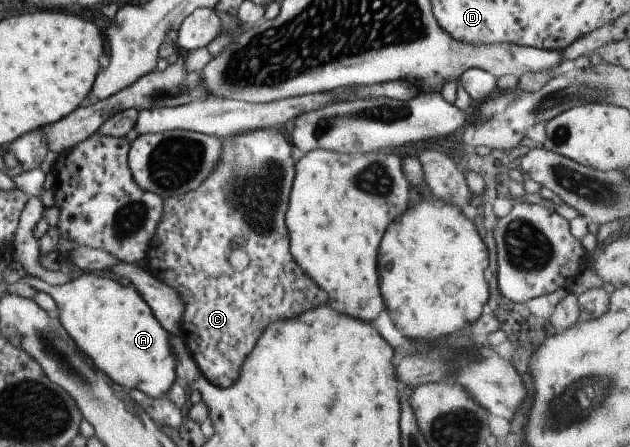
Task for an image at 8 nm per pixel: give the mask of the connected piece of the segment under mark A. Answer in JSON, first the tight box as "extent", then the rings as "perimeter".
{"extent":[23,272,176,397],"perimeter":[[[89,272],[81,274],[80,276],[77,276],[76,278],[69,280],[69,282],[65,282],[61,285],[48,285],[44,281],[41,281],[41,279],[32,277],[28,274],[23,277],[23,280],[34,289],[37,289],[41,292],[46,292],[51,296],[56,306],[56,318],[59,321],[59,324],[63,327],[63,330],[65,330],[65,332],[70,336],[70,339],[73,340],[73,342],[76,344],[76,347],[82,352],[82,354],[89,358],[90,362],[93,363],[93,366],[98,368],[103,375],[107,376],[107,378],[110,378],[115,384],[122,386],[123,389],[134,389],[141,391],[148,397],[161,397],[164,396],[168,388],[175,383],[176,374],[174,370],[174,356],[169,348],[168,332],[165,332],[165,330],[163,330],[163,328],[157,324],[157,320],[151,316],[151,310],[147,308],[147,304],[145,304],[145,302],[139,298],[139,293],[131,285],[129,285],[127,288],[124,288],[119,286],[119,283],[115,279],[110,278],[106,274],[91,274]]]}

